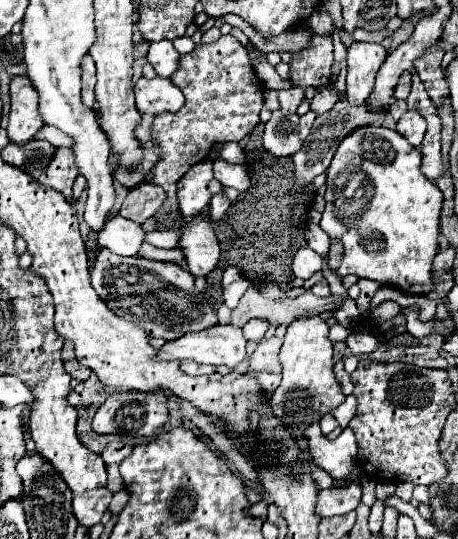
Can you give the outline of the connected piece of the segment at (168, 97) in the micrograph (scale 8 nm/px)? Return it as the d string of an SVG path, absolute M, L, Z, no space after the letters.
M139 78L135 84L135 100L137 110L141 114L161 114L161 112L177 112L185 98L181 90L169 78Z

